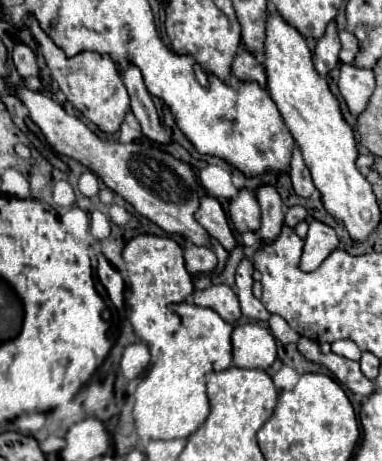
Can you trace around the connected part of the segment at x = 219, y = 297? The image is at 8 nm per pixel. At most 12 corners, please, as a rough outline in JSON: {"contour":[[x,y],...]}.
{"contour":[[229,285],[195,291],[193,303],[217,311],[231,325],[241,319]]}

